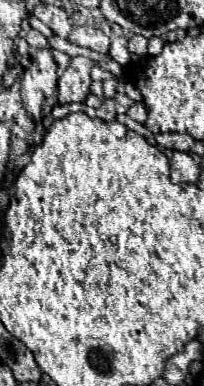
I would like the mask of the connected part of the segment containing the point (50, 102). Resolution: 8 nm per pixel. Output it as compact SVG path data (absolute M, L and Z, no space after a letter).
M49 49L33 53L31 65L21 79L21 99L27 115L35 123L41 123L57 103L57 65Z

